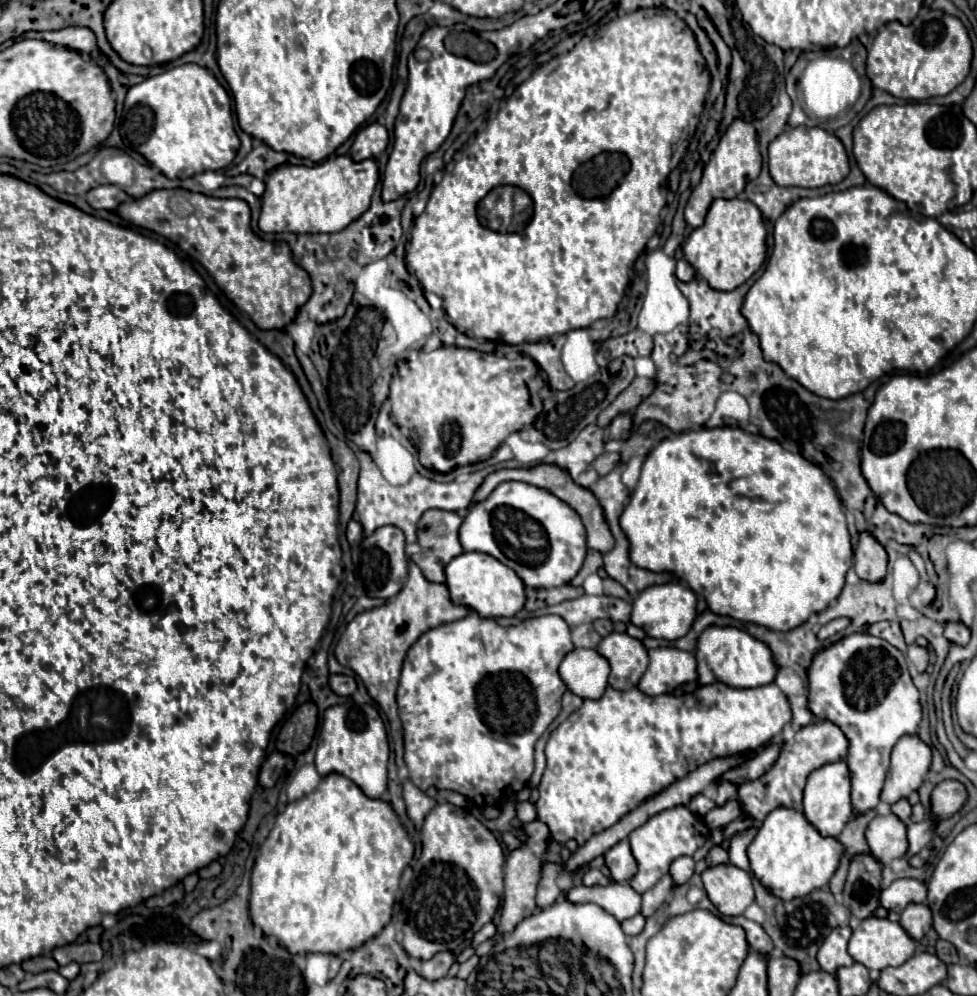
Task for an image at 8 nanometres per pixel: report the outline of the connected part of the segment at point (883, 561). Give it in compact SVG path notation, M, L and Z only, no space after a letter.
M860 533L854 549L856 575L868 583L884 581L886 565L888 565L888 557L884 547L870 533Z

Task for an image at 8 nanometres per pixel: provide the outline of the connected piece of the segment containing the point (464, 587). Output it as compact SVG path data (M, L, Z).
M462 553L446 565L446 585L454 605L474 609L482 617L514 617L526 603L524 583L498 559L486 553Z

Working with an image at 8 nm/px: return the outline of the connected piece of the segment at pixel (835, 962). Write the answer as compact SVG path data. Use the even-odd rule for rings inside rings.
M846 925L846 927L832 929L832 933L826 937L822 947L818 949L818 963L824 971L836 971L838 967L854 963L854 959L846 951L850 935L852 929Z

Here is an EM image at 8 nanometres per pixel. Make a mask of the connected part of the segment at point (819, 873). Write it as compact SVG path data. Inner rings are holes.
M774 809L764 819L758 835L748 847L750 869L776 897L790 901L796 897L806 897L814 889L824 887L840 865L846 847L834 839L824 837L820 831L808 823L802 811L796 809Z

